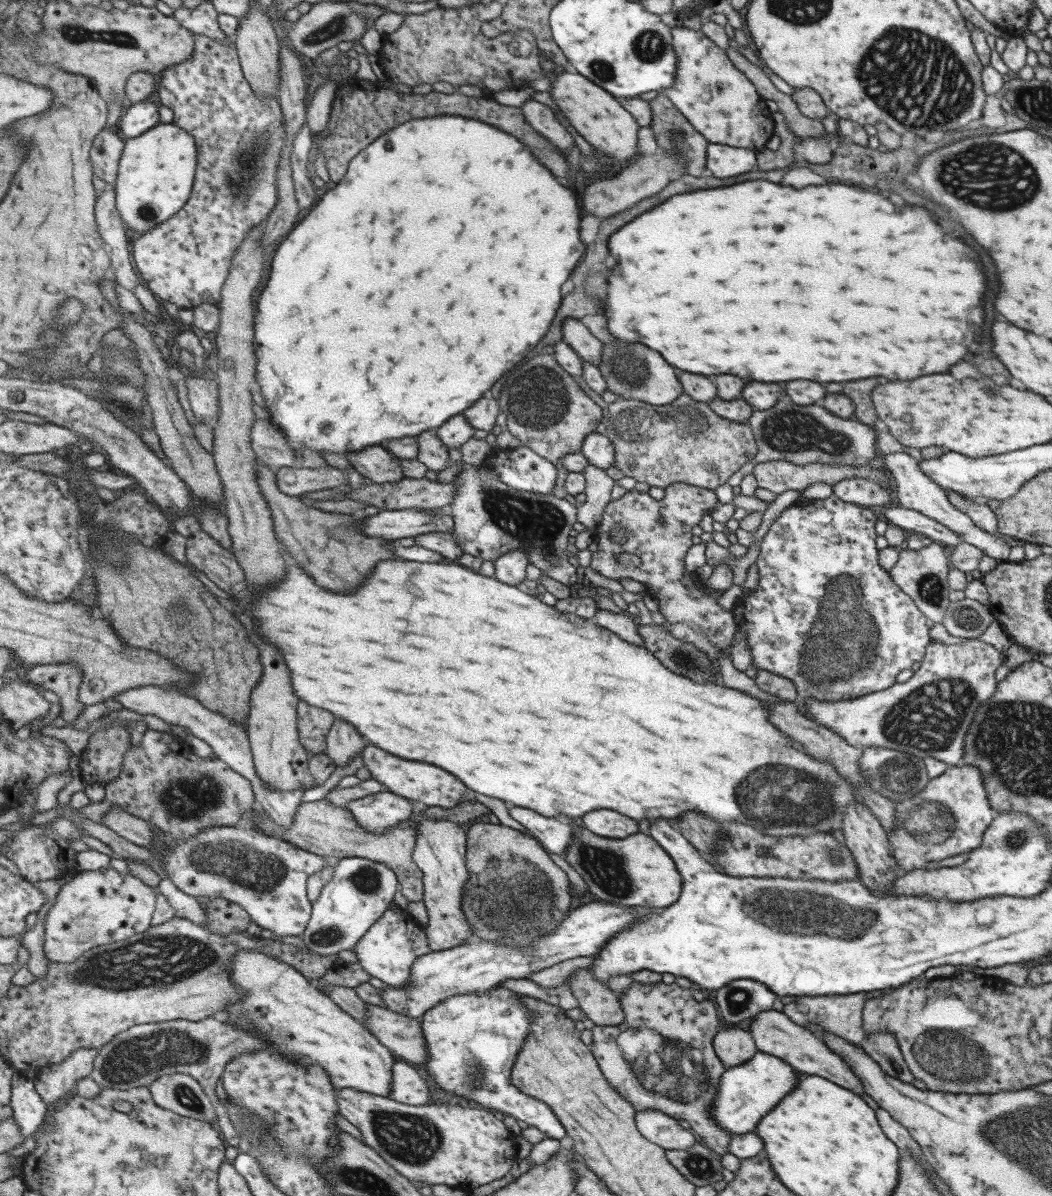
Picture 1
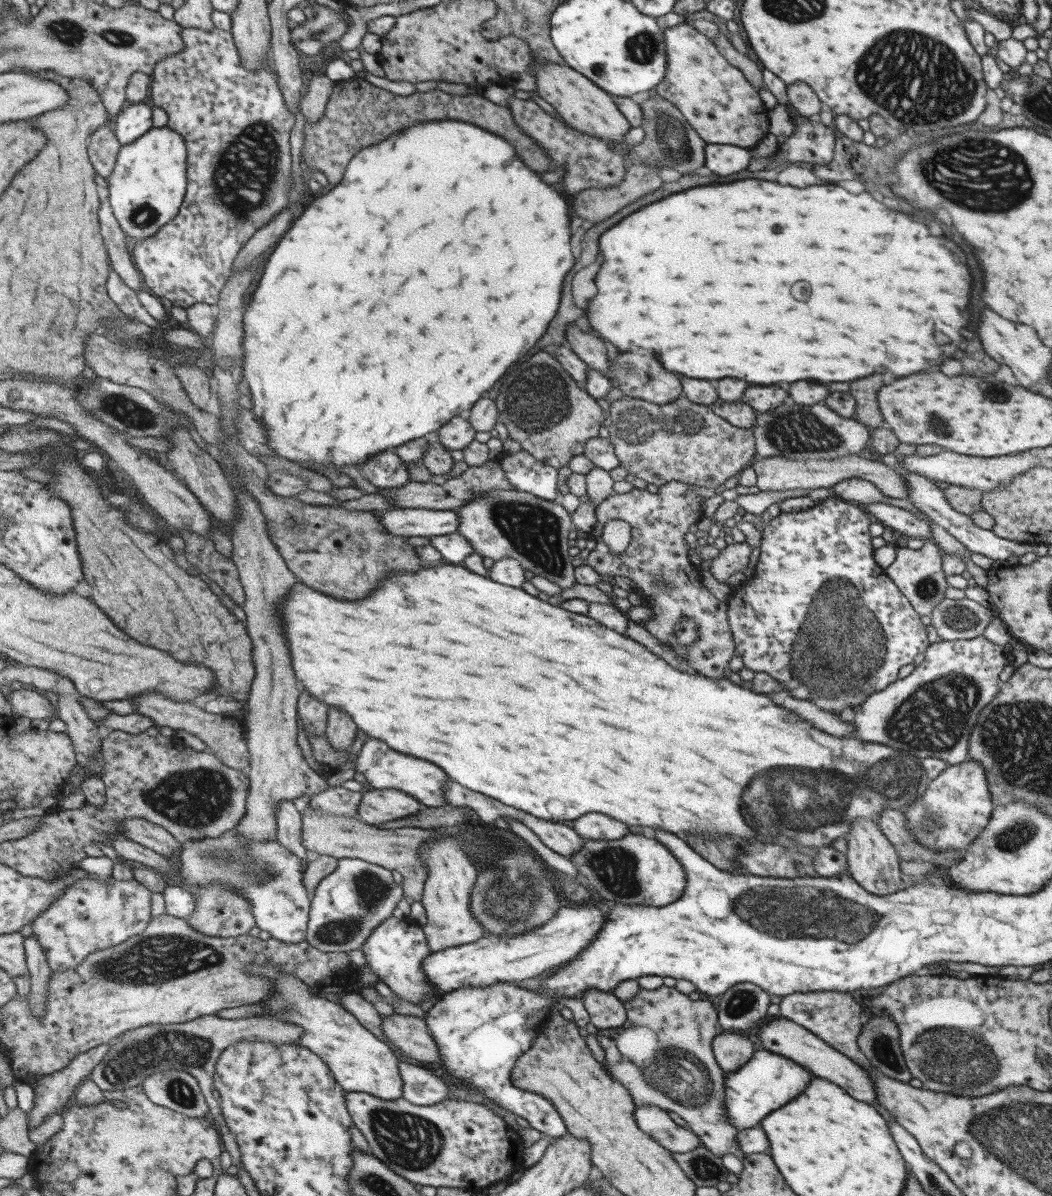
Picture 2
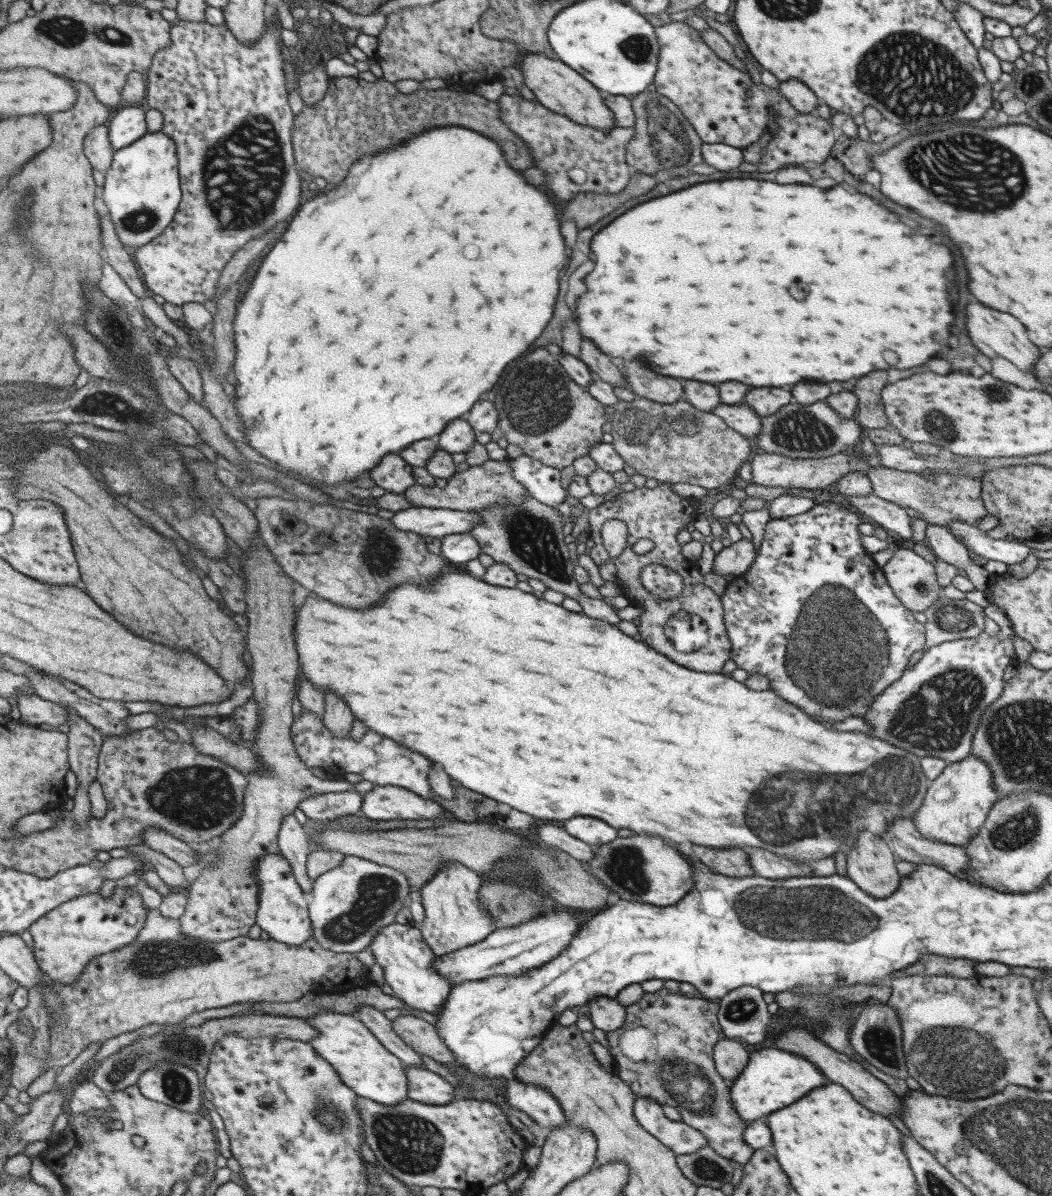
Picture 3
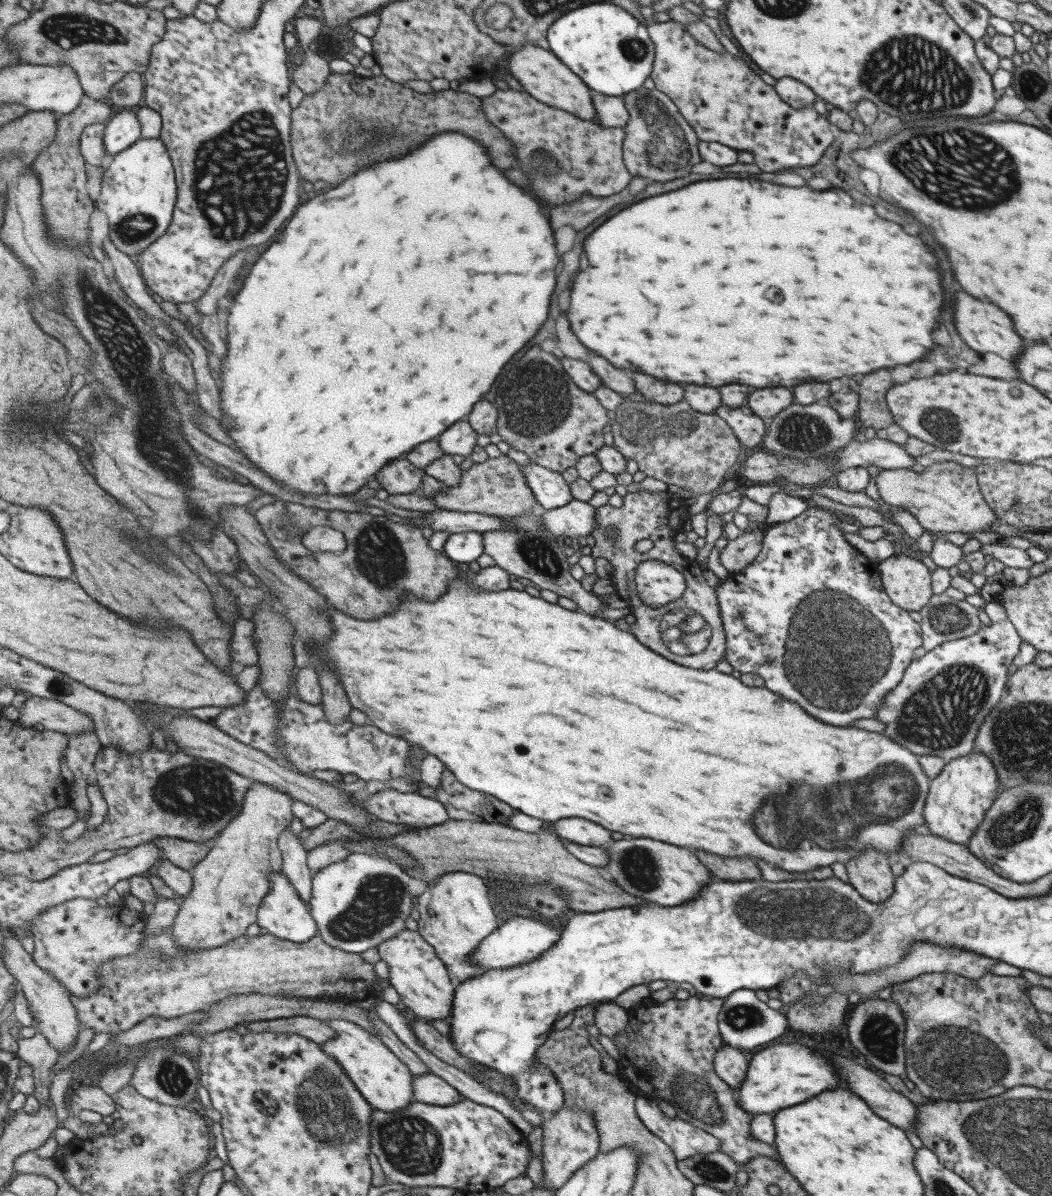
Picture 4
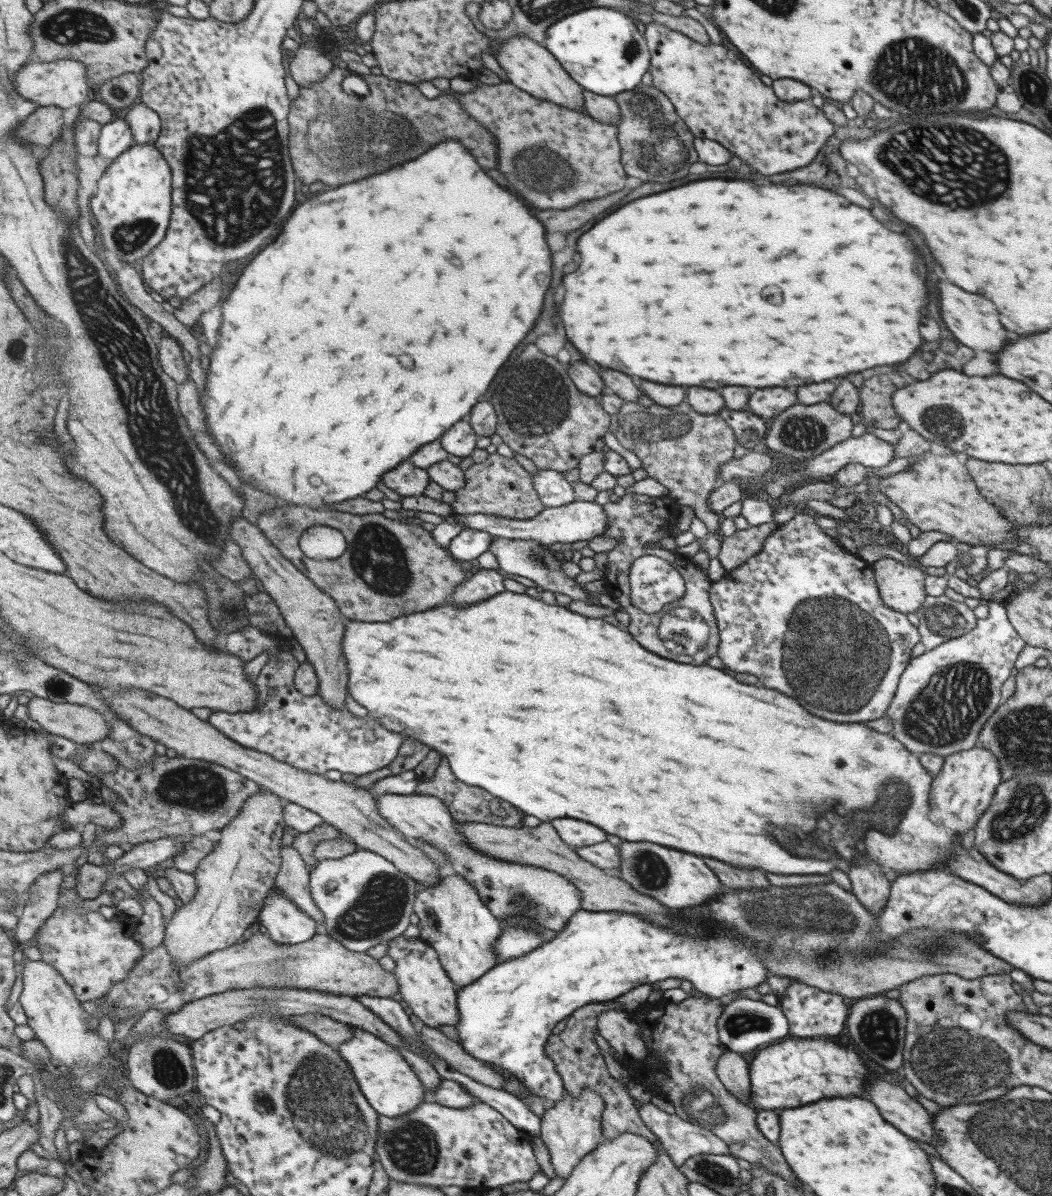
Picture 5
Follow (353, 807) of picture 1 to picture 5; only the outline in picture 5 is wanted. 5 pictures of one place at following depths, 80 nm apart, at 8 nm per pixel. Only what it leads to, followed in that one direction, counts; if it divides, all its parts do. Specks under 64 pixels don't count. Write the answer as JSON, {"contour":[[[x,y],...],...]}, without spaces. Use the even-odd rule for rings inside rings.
{"contour":[[[415,792],[410,795],[387,793],[378,798],[378,808],[407,839],[434,844],[447,853],[455,874],[464,876],[468,883],[479,890],[479,895],[491,907],[496,917],[507,918],[517,914],[535,920],[535,924],[541,928],[559,932],[574,912],[580,909],[580,895],[573,881],[557,872],[551,872],[550,869],[499,860],[470,846],[466,842],[466,835],[458,831],[457,821],[450,808],[439,797]]]}

